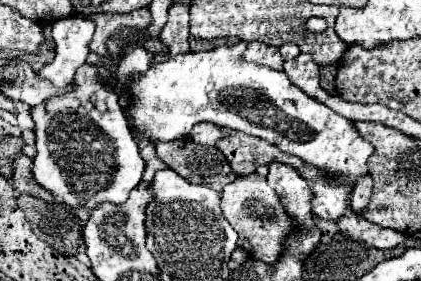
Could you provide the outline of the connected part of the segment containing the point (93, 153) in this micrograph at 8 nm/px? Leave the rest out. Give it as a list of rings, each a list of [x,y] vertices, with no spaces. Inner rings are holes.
[[[119,31],[111,39],[107,39],[107,55],[105,59],[109,61],[109,69],[101,65],[91,65],[85,63],[77,69],[75,79],[73,79],[73,89],[65,95],[55,95],[47,99],[47,103],[41,103],[37,107],[31,107],[29,113],[35,123],[35,147],[37,155],[33,157],[33,167],[31,173],[35,181],[47,189],[51,195],[61,197],[63,203],[69,207],[85,207],[87,211],[93,211],[99,203],[125,203],[131,189],[135,189],[143,177],[145,171],[145,161],[139,155],[139,147],[135,137],[131,135],[131,129],[127,125],[125,117],[125,107],[119,101],[119,93],[113,81],[113,71],[117,69],[119,61],[125,55],[125,49],[129,45],[131,31]]]

